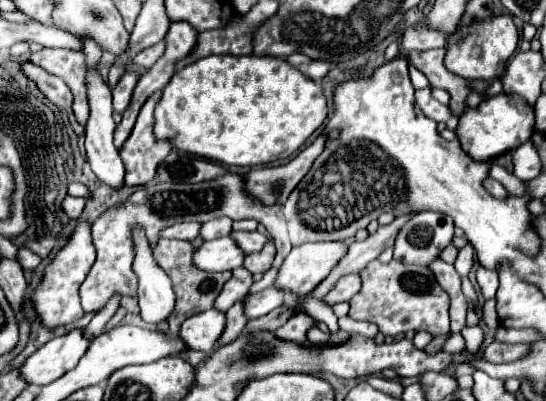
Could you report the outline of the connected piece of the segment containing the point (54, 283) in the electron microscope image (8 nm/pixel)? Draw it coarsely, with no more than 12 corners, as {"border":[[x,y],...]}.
{"border":[[78,222],[32,294],[46,328],[84,314],[80,282],[96,250]]}

